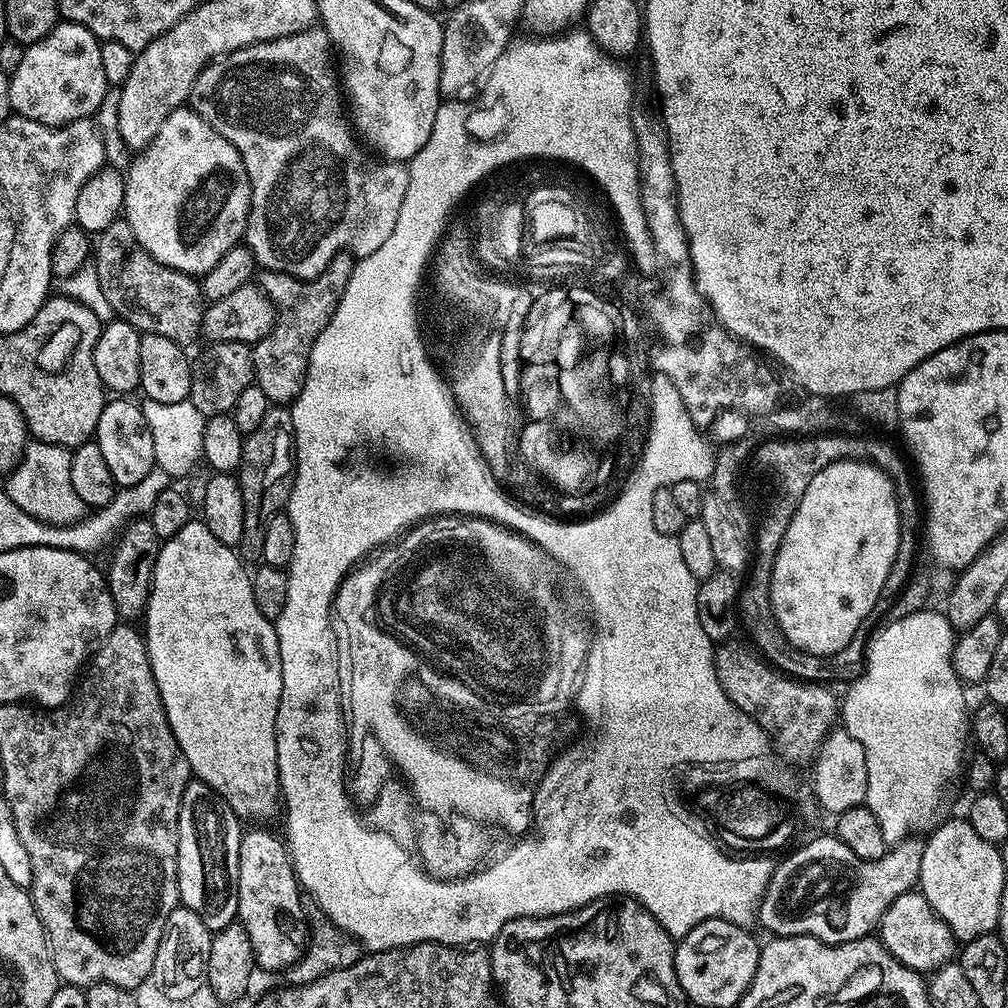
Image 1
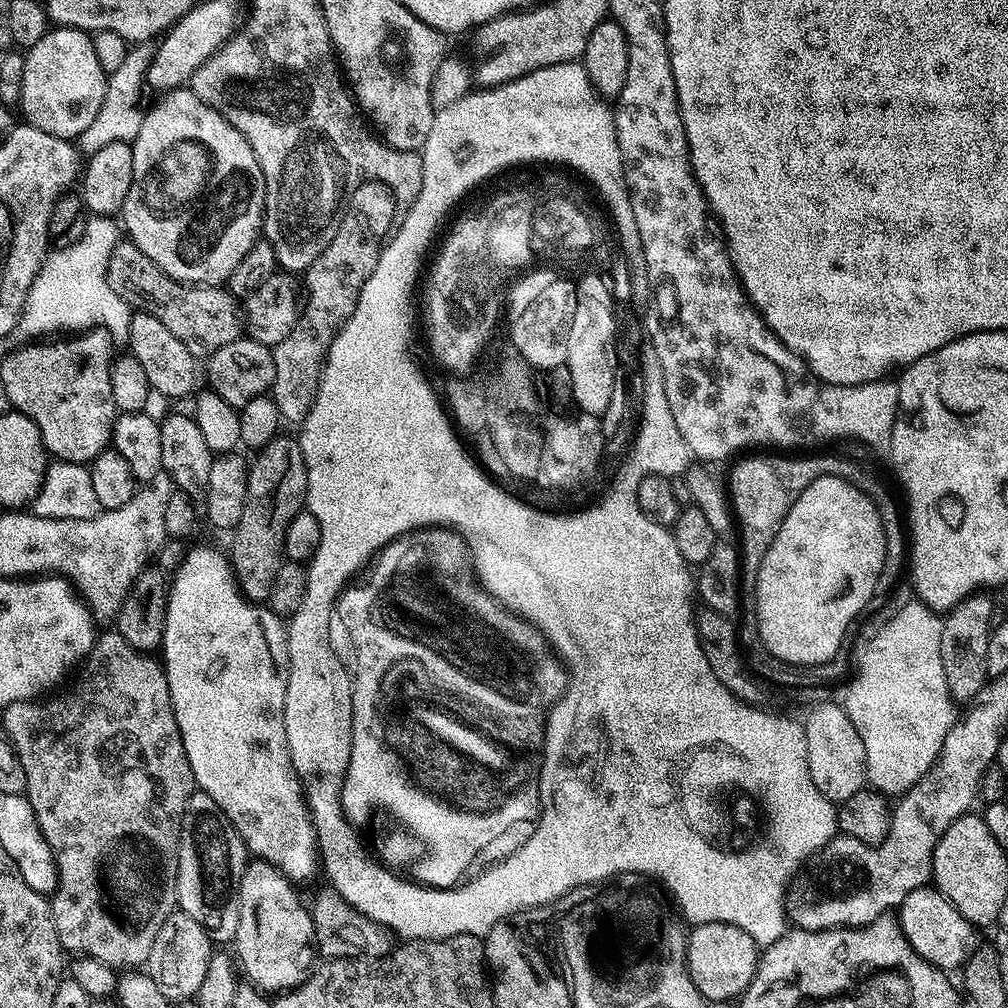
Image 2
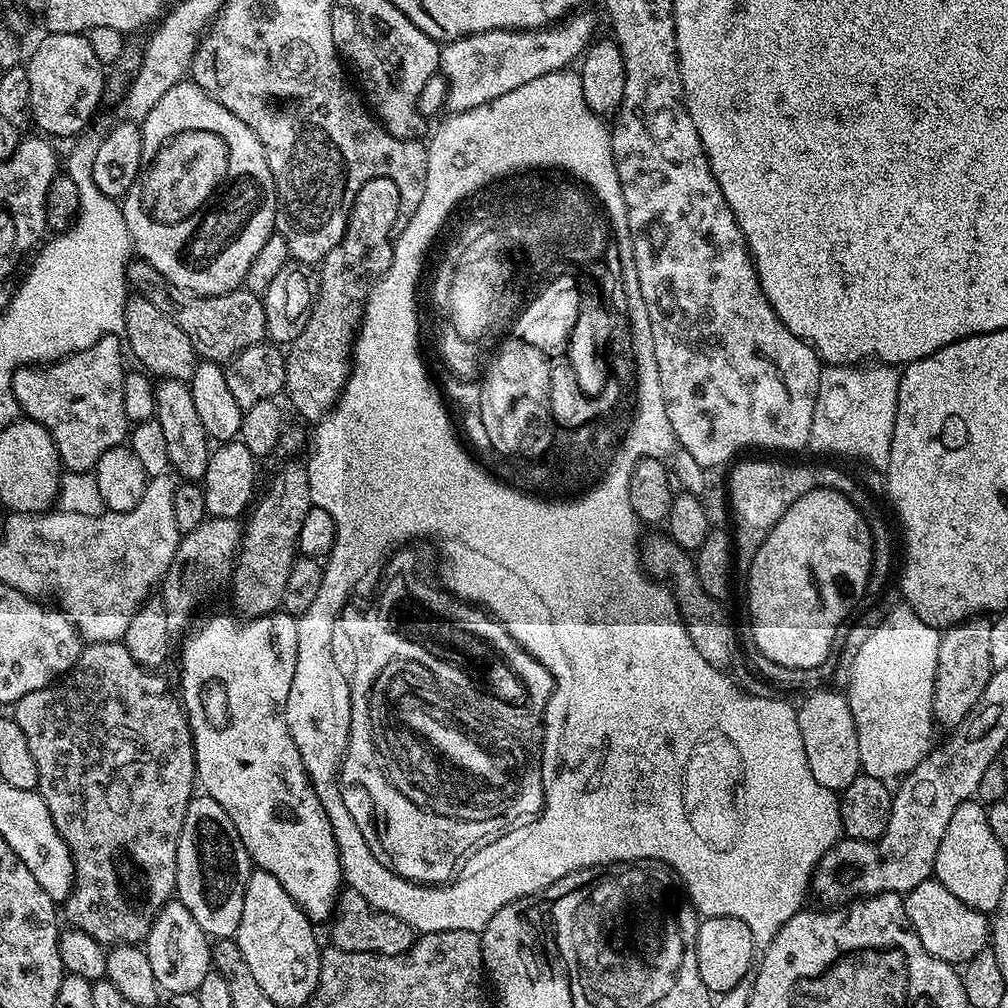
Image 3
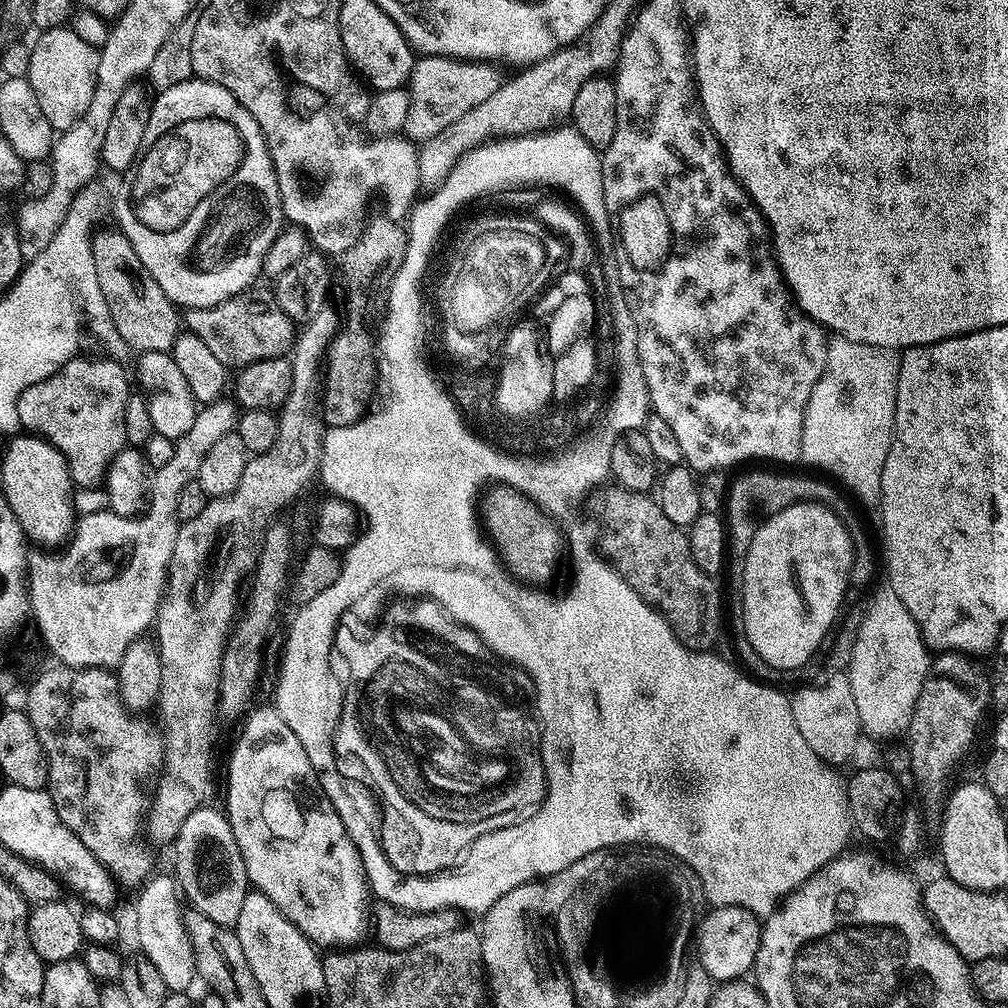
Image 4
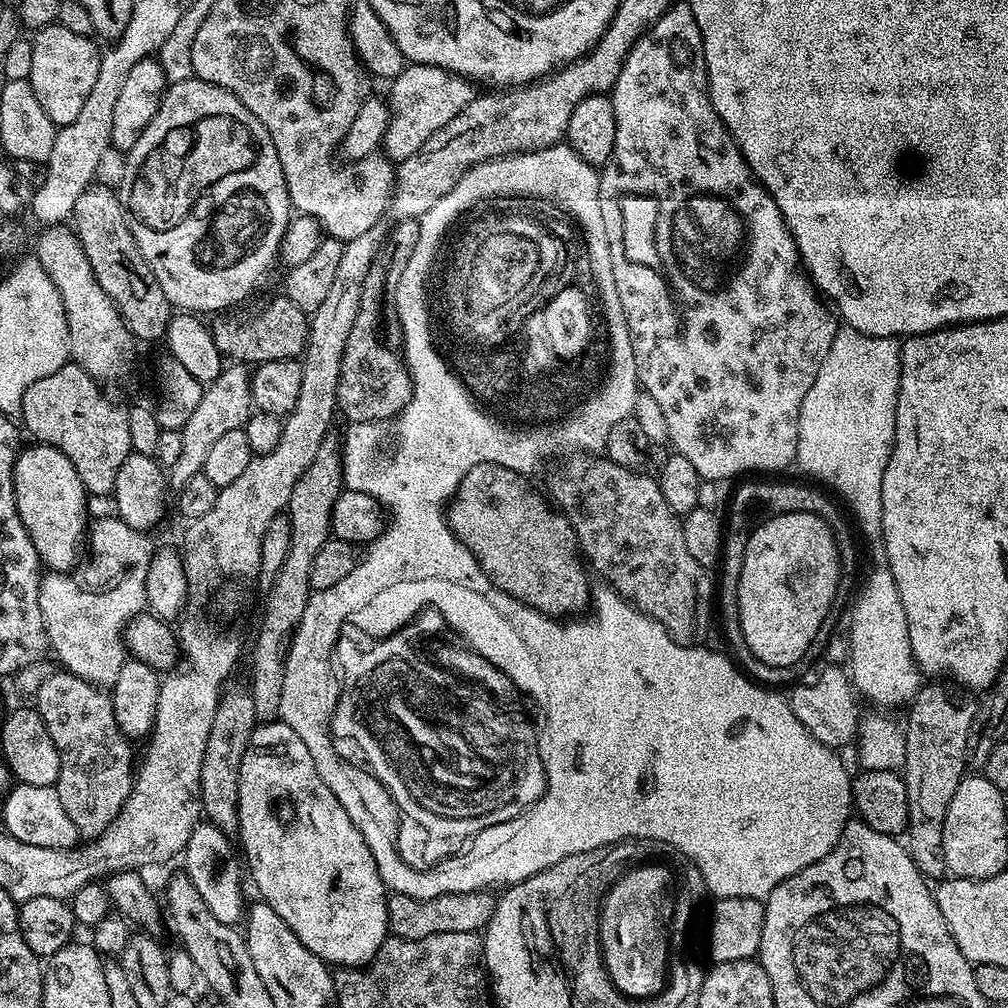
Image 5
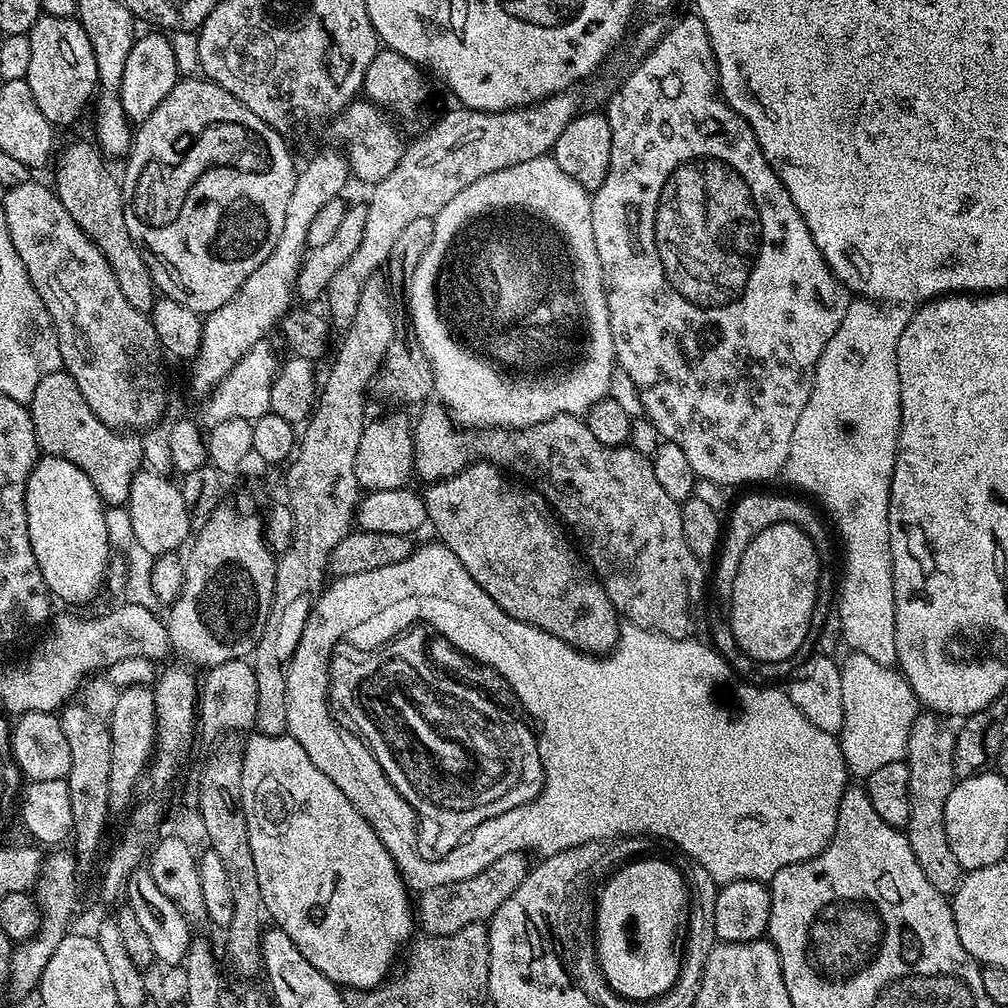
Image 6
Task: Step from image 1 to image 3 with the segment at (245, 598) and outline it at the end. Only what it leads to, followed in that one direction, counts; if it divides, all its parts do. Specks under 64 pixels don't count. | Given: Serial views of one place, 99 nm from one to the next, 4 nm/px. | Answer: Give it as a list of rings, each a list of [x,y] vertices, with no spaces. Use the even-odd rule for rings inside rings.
[[[280,610],[273,612],[270,616],[251,618],[232,616],[212,616],[209,620],[202,621],[200,625],[197,623],[183,637],[185,640],[184,649],[180,652],[178,696],[184,706],[184,715],[188,717],[188,731],[192,734],[192,745],[196,751],[196,778],[199,787],[204,787],[201,789],[206,795],[214,798],[214,802],[218,802],[218,806],[222,806],[222,810],[230,814],[234,822],[234,830],[238,830],[238,838],[242,838],[242,846],[246,846],[248,857],[252,859],[253,865],[261,872],[274,874],[274,878],[278,878],[278,882],[282,884],[282,890],[286,890],[286,894],[294,898],[296,905],[307,914],[309,920],[319,922],[326,919],[327,921],[335,913],[338,897],[342,891],[340,855],[334,830],[330,830],[330,820],[326,816],[326,810],[322,808],[321,793],[316,793],[319,792],[317,785],[313,784],[312,777],[302,766],[302,754],[298,754],[298,746],[294,744],[294,736],[290,734],[286,722],[286,698],[290,698],[290,682],[294,682],[294,666],[298,662],[297,617],[289,616]]]

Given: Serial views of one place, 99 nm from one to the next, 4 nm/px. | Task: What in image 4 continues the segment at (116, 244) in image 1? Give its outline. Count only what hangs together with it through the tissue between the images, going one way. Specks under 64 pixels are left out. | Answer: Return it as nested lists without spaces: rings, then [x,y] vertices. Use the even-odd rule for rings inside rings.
[[[253,286],[247,292],[239,292],[226,302],[218,302],[218,306],[206,306],[205,308],[189,308],[183,313],[182,324],[187,331],[202,338],[202,343],[211,350],[229,370],[245,368],[247,364],[253,364],[256,360],[265,360],[275,356],[284,356],[291,349],[292,341],[295,340],[297,329],[292,319],[283,312],[275,302],[264,292],[259,292],[259,287]]]

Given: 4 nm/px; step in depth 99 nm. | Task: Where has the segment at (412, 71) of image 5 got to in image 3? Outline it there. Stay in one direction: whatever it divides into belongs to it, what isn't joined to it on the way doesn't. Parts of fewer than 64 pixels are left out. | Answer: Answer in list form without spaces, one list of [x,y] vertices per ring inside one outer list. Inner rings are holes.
[[[577,10],[546,28],[503,28],[447,41],[440,48],[438,69],[448,84],[447,111],[474,110],[474,106],[482,106],[494,98],[502,98],[502,94],[510,94],[510,90],[518,90],[518,86],[526,86],[526,82],[534,82],[534,78],[565,71],[572,63],[575,65],[593,39],[596,16],[588,11]]]

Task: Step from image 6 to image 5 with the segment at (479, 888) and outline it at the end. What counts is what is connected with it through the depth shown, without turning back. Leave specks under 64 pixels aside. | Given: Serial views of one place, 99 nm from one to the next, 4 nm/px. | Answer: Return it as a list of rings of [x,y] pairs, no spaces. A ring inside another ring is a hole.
[[[491,891],[467,892],[439,896],[429,900],[415,900],[409,896],[392,894],[388,896],[388,927],[391,935],[407,940],[430,938],[430,934],[458,934],[459,932],[480,932],[487,928],[496,909],[497,897]]]

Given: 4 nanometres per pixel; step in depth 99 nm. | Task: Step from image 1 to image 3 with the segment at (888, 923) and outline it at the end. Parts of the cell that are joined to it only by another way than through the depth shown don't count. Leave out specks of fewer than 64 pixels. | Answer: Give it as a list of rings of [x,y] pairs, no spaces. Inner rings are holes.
[[[934,878],[914,886],[914,890],[904,896],[904,909],[910,927],[918,934],[922,946],[934,954],[934,958],[942,958],[953,966],[963,966],[970,958],[974,958],[974,954],[989,947],[989,917],[966,906],[966,902],[959,898],[954,898],[954,894],[950,894],[950,890],[946,890],[946,886]]]

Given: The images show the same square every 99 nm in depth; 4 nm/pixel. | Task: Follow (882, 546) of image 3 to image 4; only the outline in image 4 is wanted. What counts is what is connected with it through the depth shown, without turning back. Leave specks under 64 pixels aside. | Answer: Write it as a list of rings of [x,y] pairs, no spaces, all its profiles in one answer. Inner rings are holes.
[[[776,470],[776,471],[780,471],[780,472],[748,472],[745,474],[745,476],[738,477],[737,480],[733,482],[732,489],[730,489],[728,492],[728,516],[726,515],[726,531],[728,534],[727,555],[730,557],[730,559],[727,561],[727,564],[726,564],[727,575],[730,574],[732,575],[732,578],[738,578],[740,577],[741,574],[744,573],[744,567],[746,566],[746,554],[750,550],[750,542],[754,542],[754,534],[758,534],[758,530],[760,529],[761,526],[763,526],[764,522],[770,519],[770,517],[772,517],[774,514],[778,514],[778,510],[786,510],[786,506],[794,506],[795,504],[825,504],[826,507],[828,507],[830,510],[834,510],[834,514],[838,514],[838,518],[846,526],[846,530],[850,534],[850,538],[852,539],[852,551],[854,553],[854,559],[852,562],[852,575],[850,577],[851,587],[853,589],[866,587],[867,584],[870,583],[871,580],[874,579],[876,576],[876,556],[878,560],[878,544],[877,544],[877,541],[876,541],[876,544],[874,541],[872,541],[872,532],[870,529],[868,529],[868,524],[866,521],[864,521],[863,514],[859,512],[859,510],[861,511],[861,509],[857,507],[855,503],[853,503],[853,501],[850,499],[849,493],[837,487],[837,485],[833,483],[831,479],[821,478],[819,475],[816,475],[817,477],[816,476],[791,476],[791,474],[788,473],[791,471],[788,471],[788,470]]]

